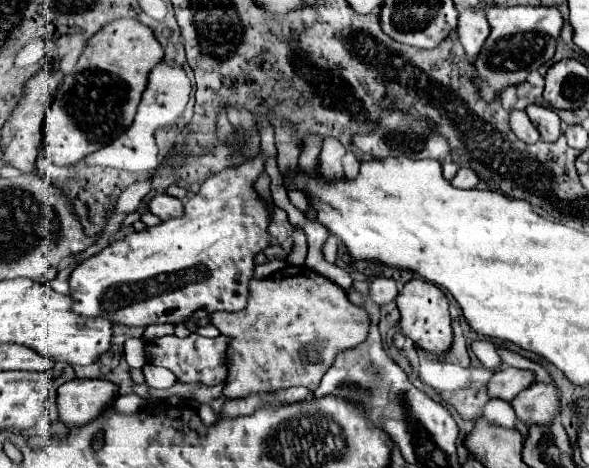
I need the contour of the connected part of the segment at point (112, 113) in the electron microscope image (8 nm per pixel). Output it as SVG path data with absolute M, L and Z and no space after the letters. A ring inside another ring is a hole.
M118 19L114 23L108 23L102 27L84 47L74 71L64 77L62 85L58 87L54 95L54 103L46 111L44 119L42 140L45 145L45 154L48 149L48 157L54 165L74 165L86 155L98 151L100 147L112 143L118 139L134 121L136 107L140 103L140 97L148 83L148 73L162 61L164 49L154 39L152 31L138 23L136 19Z

